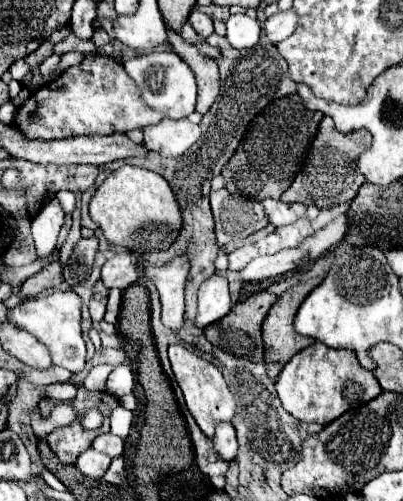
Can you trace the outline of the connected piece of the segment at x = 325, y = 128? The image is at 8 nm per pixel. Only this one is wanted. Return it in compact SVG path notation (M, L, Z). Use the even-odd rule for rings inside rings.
M323 118L303 170L297 174L293 184L283 192L281 200L313 204L317 208L331 208L335 204L353 200L357 190L365 182L363 174L357 168L357 160L361 152L365 152L369 146L371 146L371 134L367 130L355 130L355 132L343 134L335 130L331 118Z

